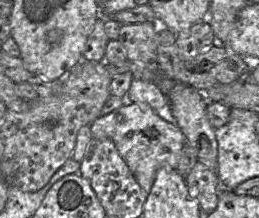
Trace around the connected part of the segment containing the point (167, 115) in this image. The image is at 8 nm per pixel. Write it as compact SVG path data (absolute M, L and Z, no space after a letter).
M133 79L126 98L129 103L148 106L164 121L176 125L168 98L157 84Z

